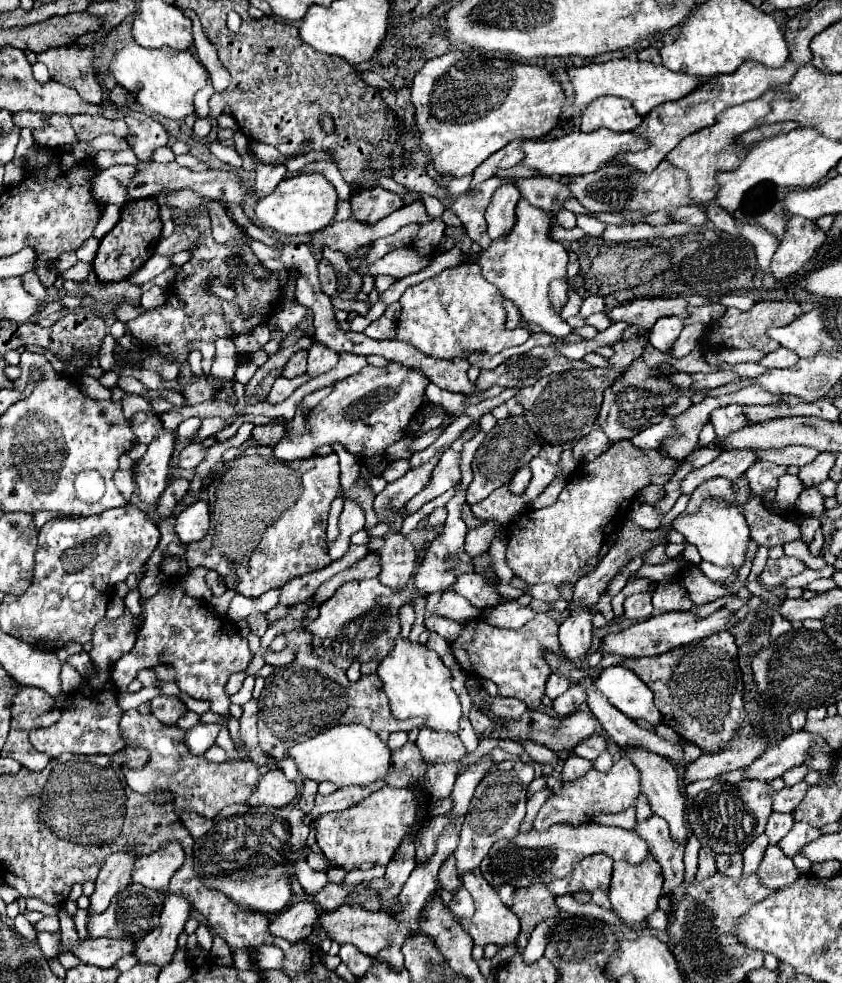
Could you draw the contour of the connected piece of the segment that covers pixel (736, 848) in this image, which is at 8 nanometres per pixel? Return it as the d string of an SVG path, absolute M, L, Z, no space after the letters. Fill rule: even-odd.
M743 780L737 784L715 782L713 788L699 792L693 802L687 806L687 822L693 834L701 840L703 846L709 846L717 854L733 854L743 852L759 834L765 832L767 820L773 812L771 808L773 788L769 782L759 780ZM739 826L745 832L745 838L739 842Z

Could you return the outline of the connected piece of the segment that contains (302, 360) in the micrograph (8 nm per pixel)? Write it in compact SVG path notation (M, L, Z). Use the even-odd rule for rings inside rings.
M299 350L299 352L295 352L289 358L289 362L285 364L285 370L283 370L281 376L283 378L295 378L295 376L299 376L299 374L305 372L305 366L307 366L307 352Z

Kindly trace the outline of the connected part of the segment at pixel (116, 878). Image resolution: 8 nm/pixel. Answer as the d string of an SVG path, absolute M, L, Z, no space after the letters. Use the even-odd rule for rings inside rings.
M119 852L111 854L111 858L105 860L105 866L99 872L99 878L95 880L95 892L89 896L89 900L91 900L91 904L87 908L89 918L107 910L111 898L117 892L125 890L125 886L129 884L133 862L135 862L135 858L131 854L119 854Z

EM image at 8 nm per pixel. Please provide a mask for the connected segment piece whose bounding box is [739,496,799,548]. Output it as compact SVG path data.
M757 496L749 498L739 508L747 520L753 540L759 546L773 548L777 544L787 544L787 542L799 538L799 524L795 520L771 514Z

